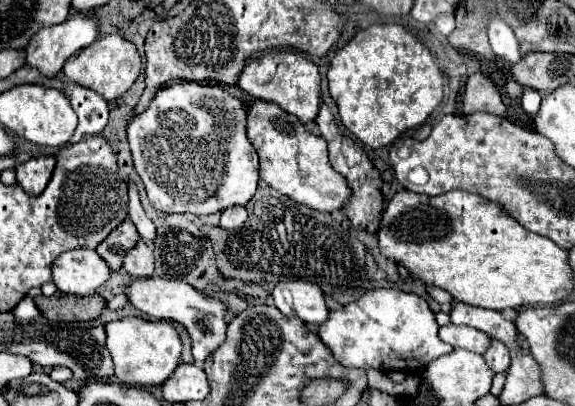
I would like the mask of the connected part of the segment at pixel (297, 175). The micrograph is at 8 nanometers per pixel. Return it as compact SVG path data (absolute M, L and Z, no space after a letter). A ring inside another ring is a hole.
M255 102L247 108L247 136L259 154L261 180L277 192L289 196L297 204L305 204L317 212L341 210L349 198L351 188L347 180L333 170L327 158L327 140L305 130L305 126L293 116L271 102Z

